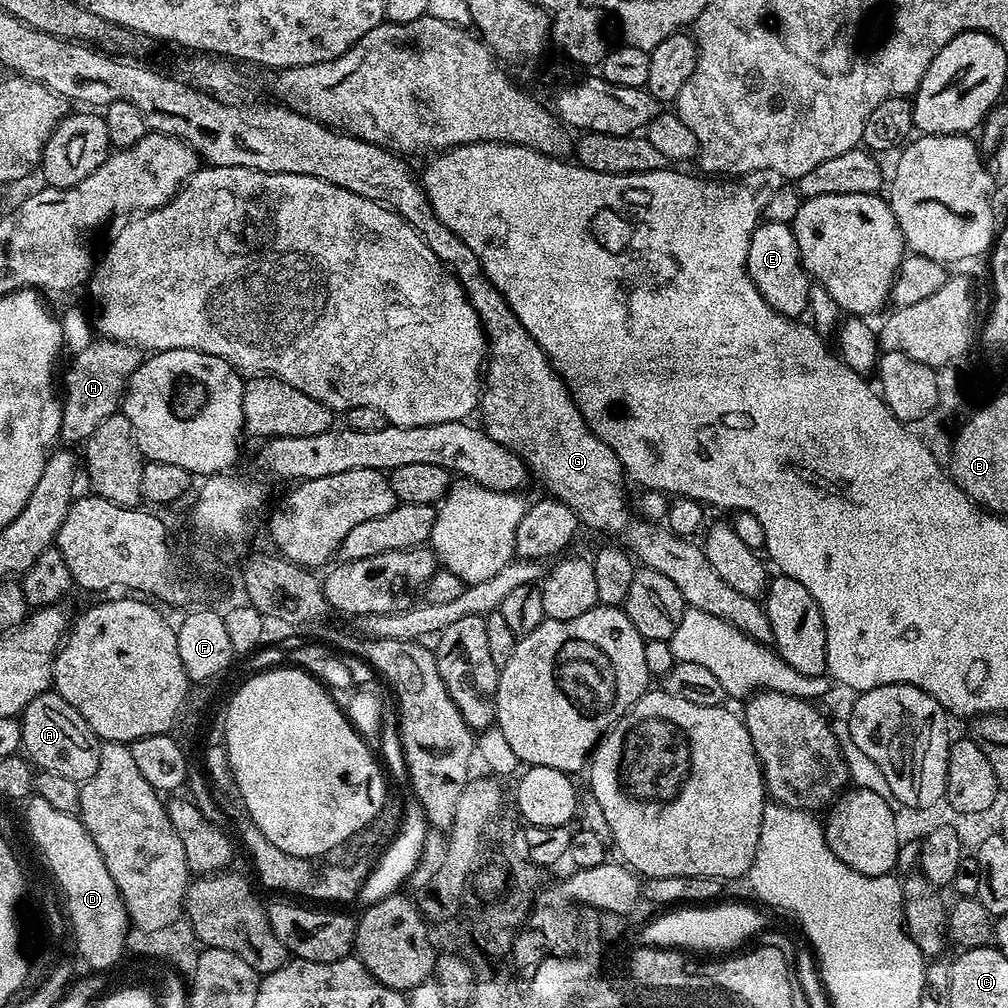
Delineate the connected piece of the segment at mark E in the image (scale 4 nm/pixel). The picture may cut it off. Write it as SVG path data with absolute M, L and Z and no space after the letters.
M764 220L756 225L748 243L748 277L752 279L758 294L778 314L800 318L807 313L810 277L804 270L798 242L789 225L773 220Z

